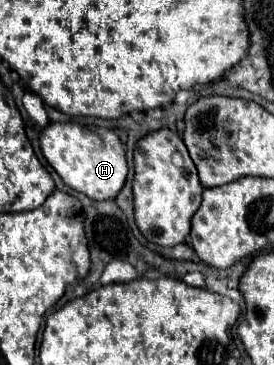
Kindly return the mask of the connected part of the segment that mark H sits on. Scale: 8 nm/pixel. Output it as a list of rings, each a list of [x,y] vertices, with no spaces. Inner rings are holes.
[[[75,122],[49,124],[41,134],[41,152],[61,180],[89,196],[91,200],[113,200],[127,180],[127,158],[119,136],[101,126],[83,126]]]

